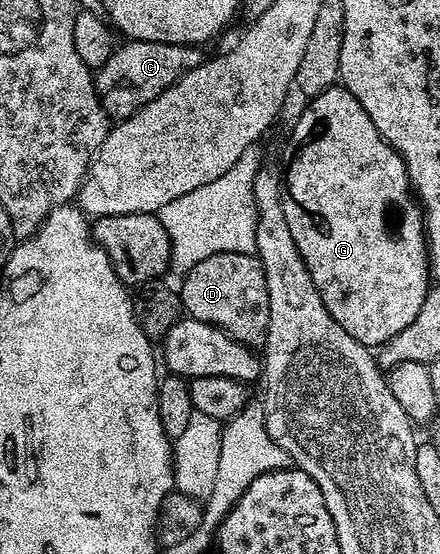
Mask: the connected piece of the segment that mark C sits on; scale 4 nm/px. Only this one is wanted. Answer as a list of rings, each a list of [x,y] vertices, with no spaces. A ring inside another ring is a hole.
[[[124,41],[116,45],[109,60],[105,60],[105,64],[98,67],[94,75],[99,103],[112,119],[125,119],[137,113],[140,108],[149,104],[157,96],[161,96],[161,92],[169,89],[185,72],[199,67],[205,61],[203,52],[200,47],[191,45]]]

